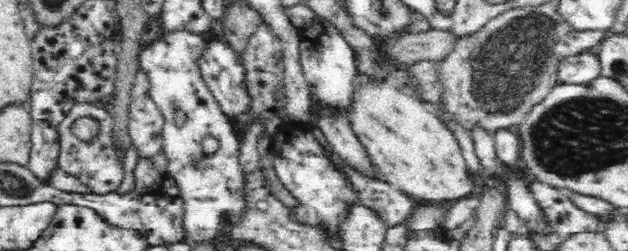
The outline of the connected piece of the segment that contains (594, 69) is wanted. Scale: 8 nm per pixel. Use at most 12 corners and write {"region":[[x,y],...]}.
{"region":[[594,51],[559,62],[558,82],[583,84],[601,75]]}

